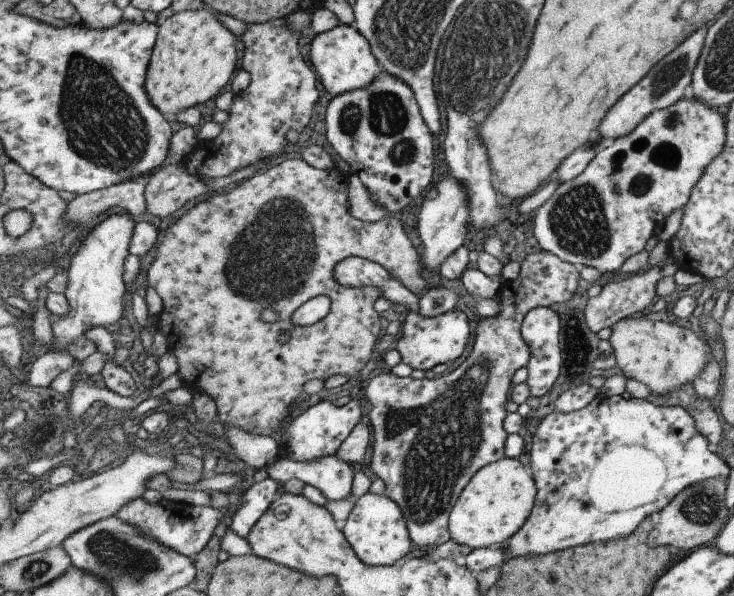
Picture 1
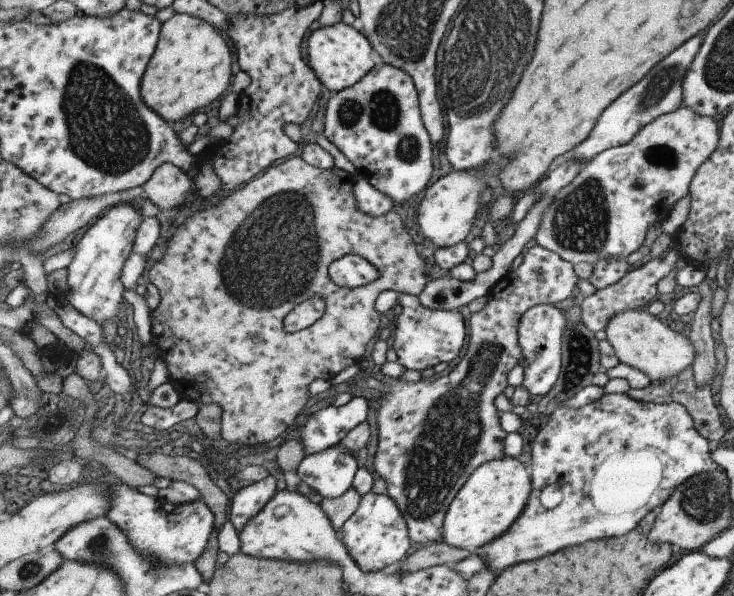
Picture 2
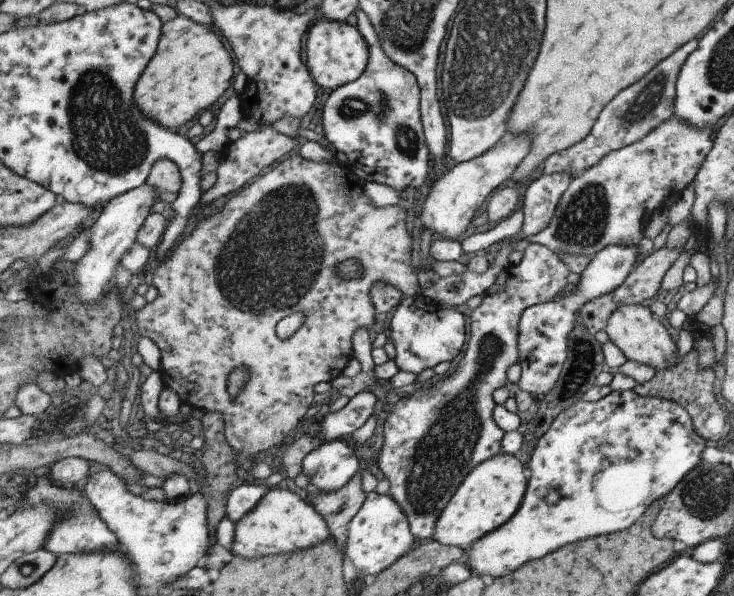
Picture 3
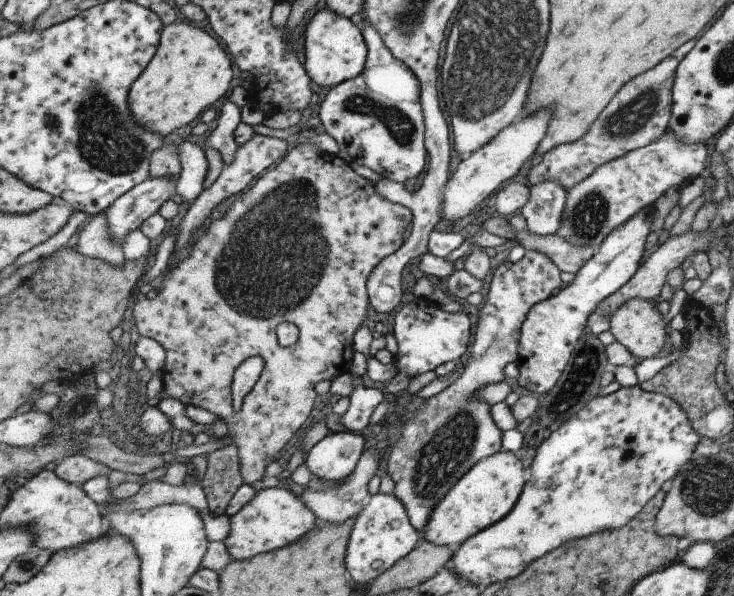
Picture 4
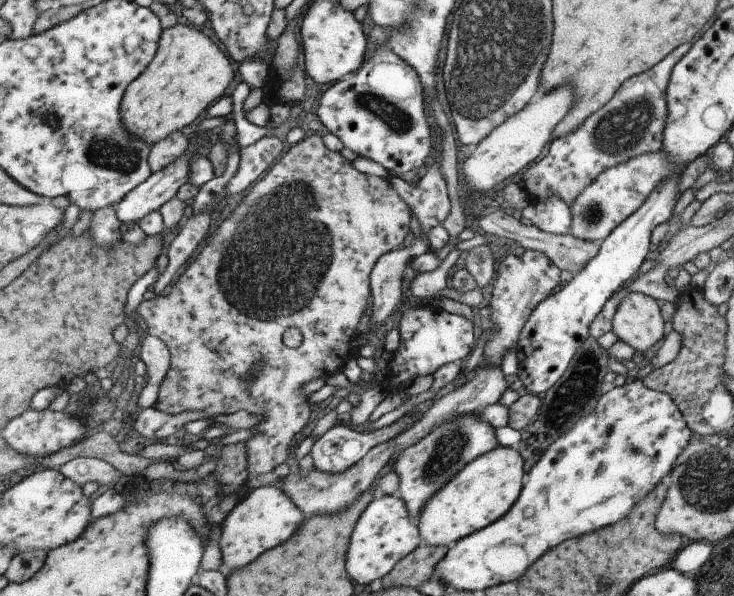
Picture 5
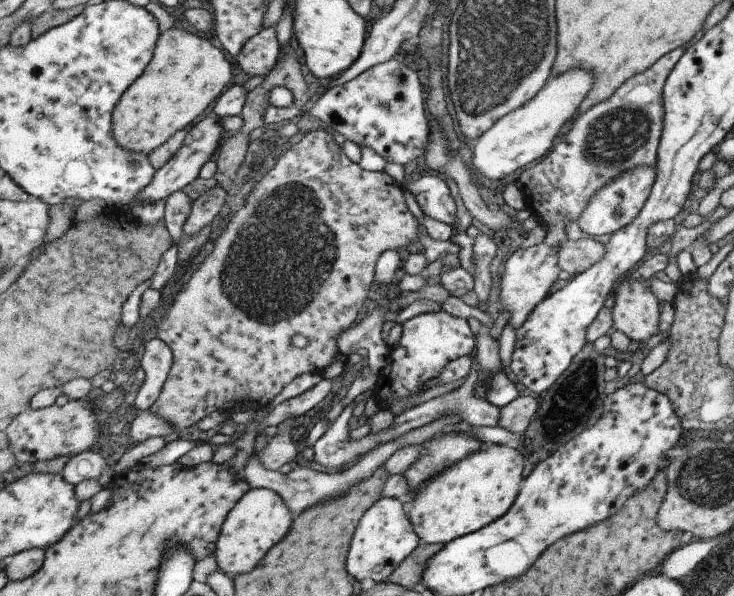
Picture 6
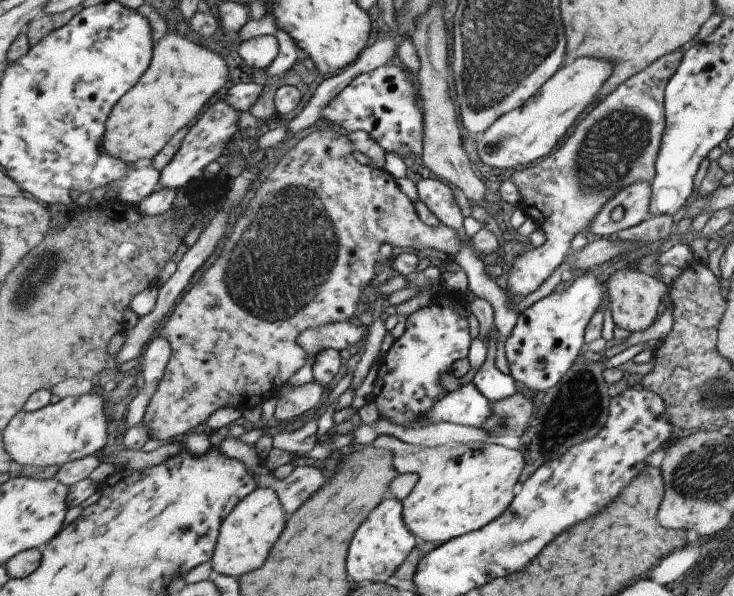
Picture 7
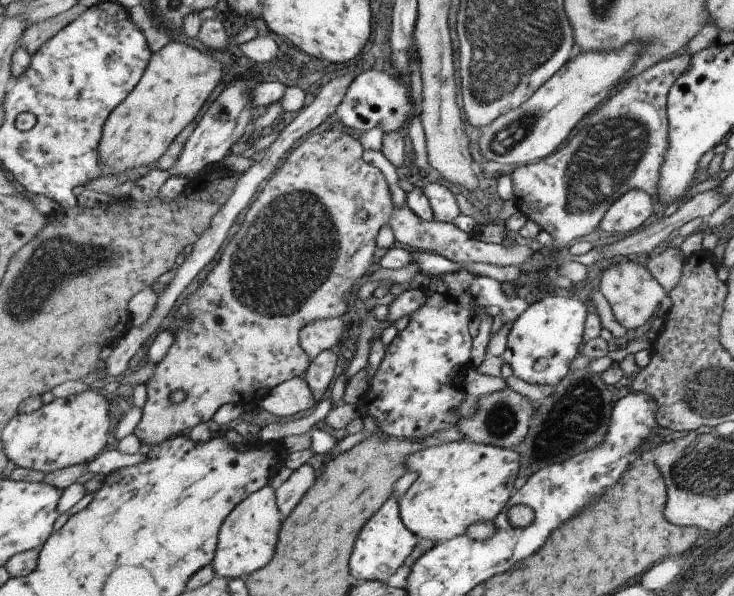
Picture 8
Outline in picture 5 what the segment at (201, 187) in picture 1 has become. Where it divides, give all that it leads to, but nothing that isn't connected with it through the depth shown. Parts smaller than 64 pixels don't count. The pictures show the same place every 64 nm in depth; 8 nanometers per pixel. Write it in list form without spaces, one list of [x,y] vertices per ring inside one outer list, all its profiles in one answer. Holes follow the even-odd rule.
[[[183,132],[171,134],[162,142],[157,142],[152,147],[150,154],[150,166],[153,173],[163,172],[171,166],[171,162],[177,162],[179,156],[183,156],[189,150],[189,140]]]

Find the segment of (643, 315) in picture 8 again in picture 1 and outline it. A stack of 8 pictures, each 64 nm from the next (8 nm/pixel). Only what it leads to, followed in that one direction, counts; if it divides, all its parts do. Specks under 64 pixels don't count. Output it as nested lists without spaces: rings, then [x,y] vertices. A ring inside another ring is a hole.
[[[653,315],[625,318],[612,328],[609,340],[613,344],[619,370],[627,378],[645,384],[655,398],[669,396],[683,384],[691,384],[704,369],[709,357],[715,361],[712,342],[699,338],[694,328],[677,328],[677,322],[671,318],[658,319]]]

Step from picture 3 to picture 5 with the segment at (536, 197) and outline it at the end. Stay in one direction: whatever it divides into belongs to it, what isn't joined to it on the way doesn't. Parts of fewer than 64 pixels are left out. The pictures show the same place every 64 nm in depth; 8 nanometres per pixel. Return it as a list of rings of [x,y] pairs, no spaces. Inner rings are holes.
[[[549,194],[545,200],[532,201],[521,210],[521,217],[528,219],[535,228],[553,235],[571,235],[571,207],[565,198]]]

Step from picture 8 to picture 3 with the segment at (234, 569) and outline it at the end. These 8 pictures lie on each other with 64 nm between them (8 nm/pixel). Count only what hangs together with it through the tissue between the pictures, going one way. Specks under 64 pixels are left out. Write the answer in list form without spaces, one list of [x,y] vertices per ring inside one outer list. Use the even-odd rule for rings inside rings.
[[[273,487],[245,517],[235,523],[235,540],[232,553],[243,558],[269,556],[271,552],[293,552],[308,549],[319,542],[330,539],[330,526],[323,515],[299,494],[291,490]]]

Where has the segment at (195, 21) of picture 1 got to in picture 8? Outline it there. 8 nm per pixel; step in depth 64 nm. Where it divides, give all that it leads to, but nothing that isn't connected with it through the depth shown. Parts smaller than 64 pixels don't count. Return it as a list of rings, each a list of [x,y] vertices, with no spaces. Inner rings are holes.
[[[171,40],[151,59],[142,81],[106,122],[98,152],[107,174],[125,174],[143,164],[159,162],[183,130],[195,125],[213,90],[225,76],[219,60]]]

